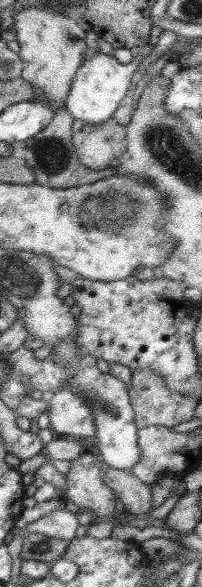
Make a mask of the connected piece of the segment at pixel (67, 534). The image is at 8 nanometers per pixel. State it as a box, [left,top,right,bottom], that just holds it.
[21,508,78,542]

